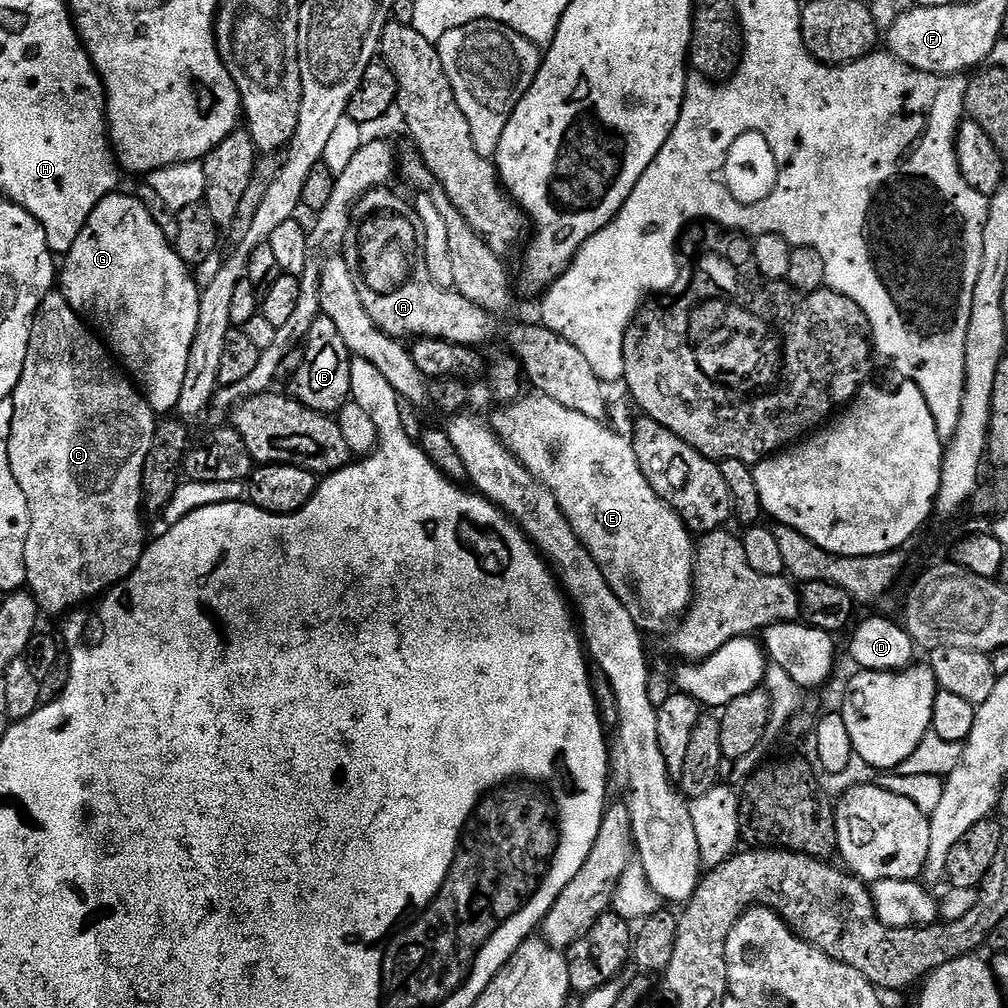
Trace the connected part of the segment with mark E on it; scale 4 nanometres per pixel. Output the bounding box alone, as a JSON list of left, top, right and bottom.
[490,394,696,620]

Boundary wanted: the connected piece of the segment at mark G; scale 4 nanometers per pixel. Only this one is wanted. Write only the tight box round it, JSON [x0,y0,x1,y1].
[58,190,201,414]

